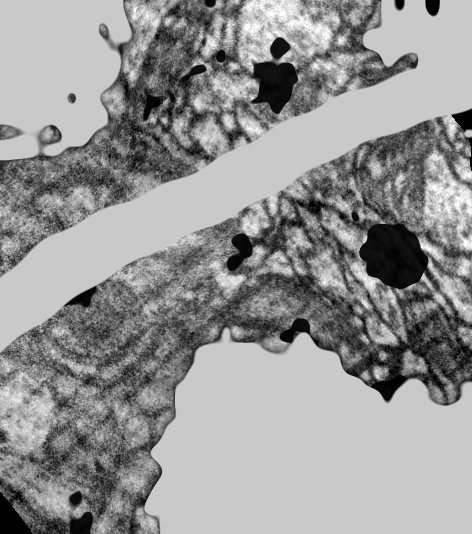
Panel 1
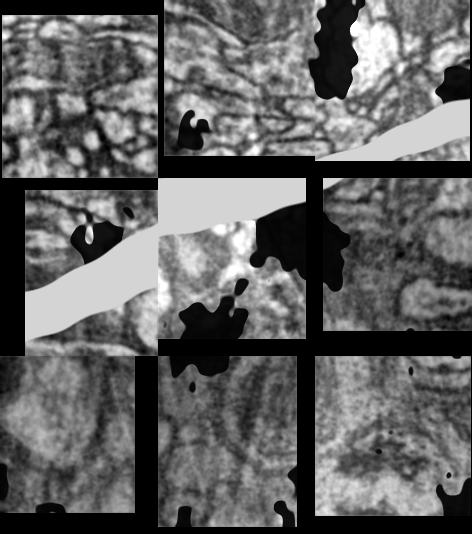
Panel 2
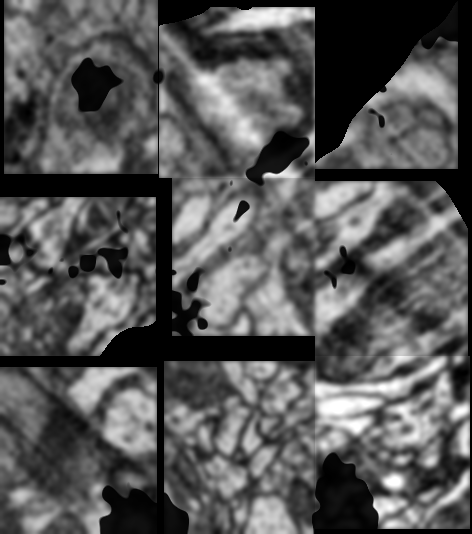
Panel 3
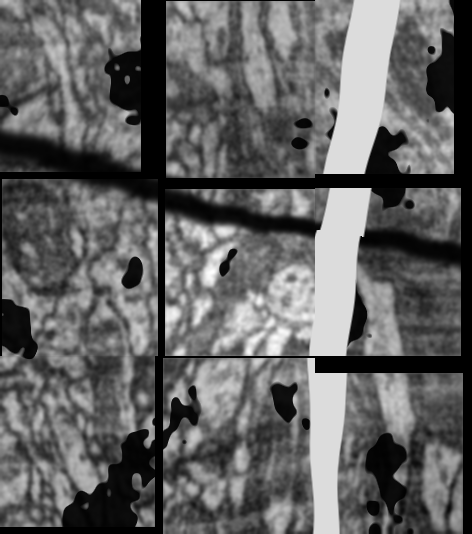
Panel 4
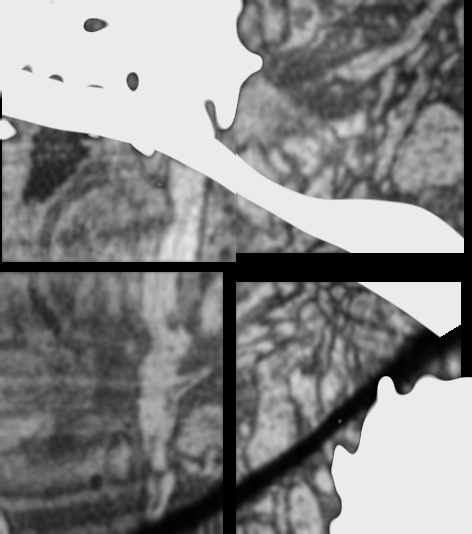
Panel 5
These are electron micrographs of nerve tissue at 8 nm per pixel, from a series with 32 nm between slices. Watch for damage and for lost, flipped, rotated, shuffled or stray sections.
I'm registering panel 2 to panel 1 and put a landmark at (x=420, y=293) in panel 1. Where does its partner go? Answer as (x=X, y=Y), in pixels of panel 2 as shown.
(x=126, y=49)

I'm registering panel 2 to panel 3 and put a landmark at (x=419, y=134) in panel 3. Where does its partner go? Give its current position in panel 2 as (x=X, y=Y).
(x=178, y=484)

